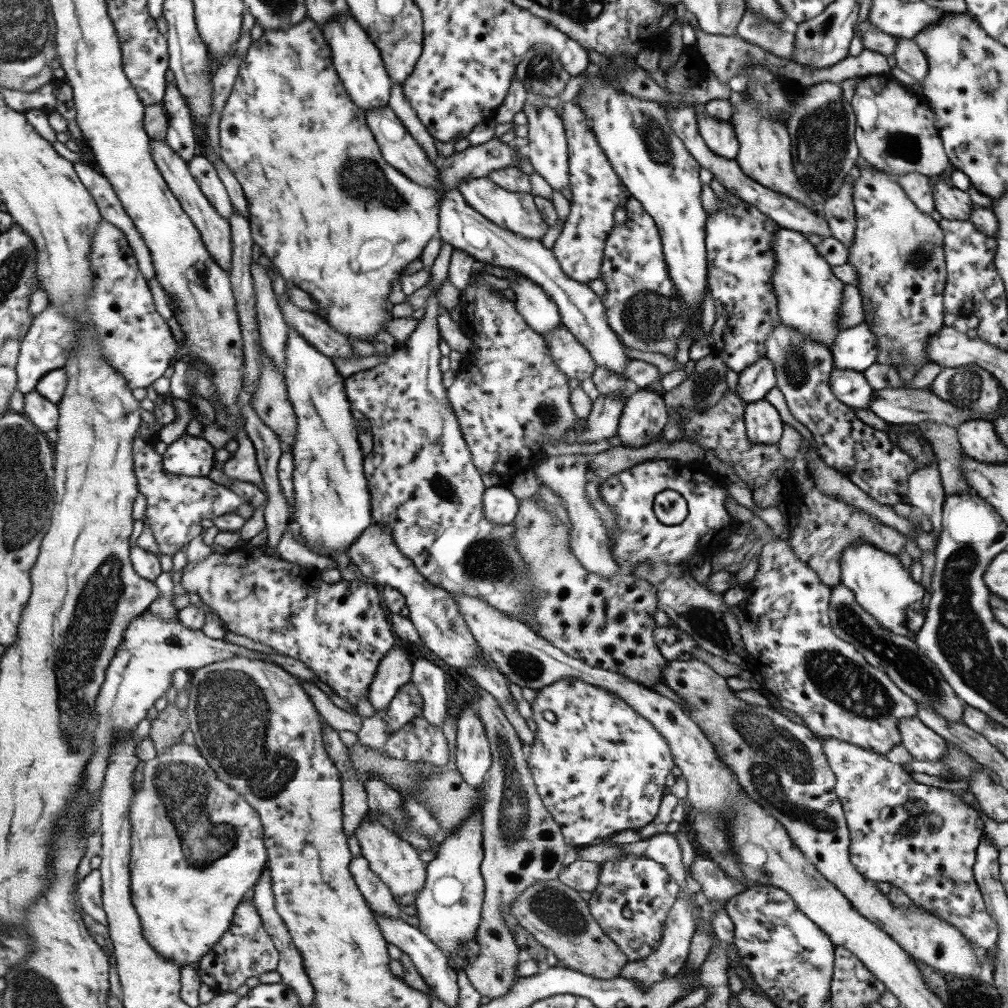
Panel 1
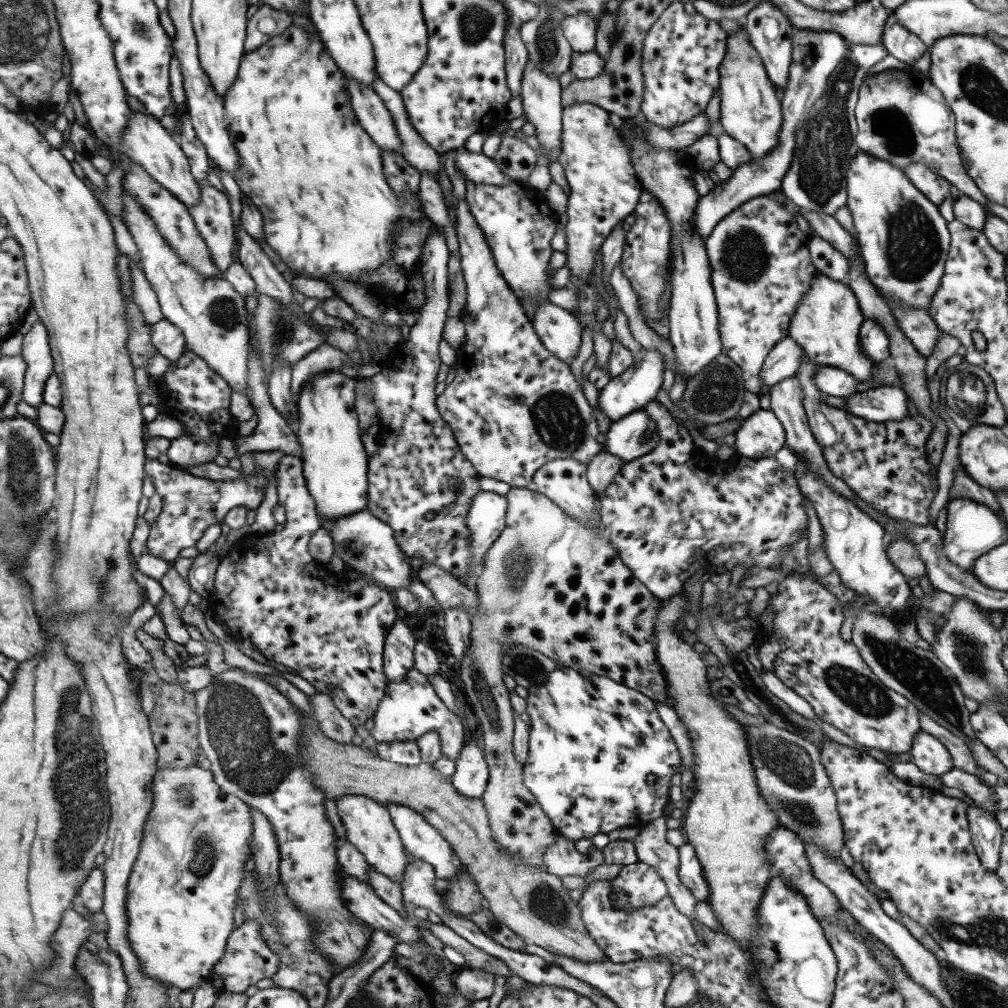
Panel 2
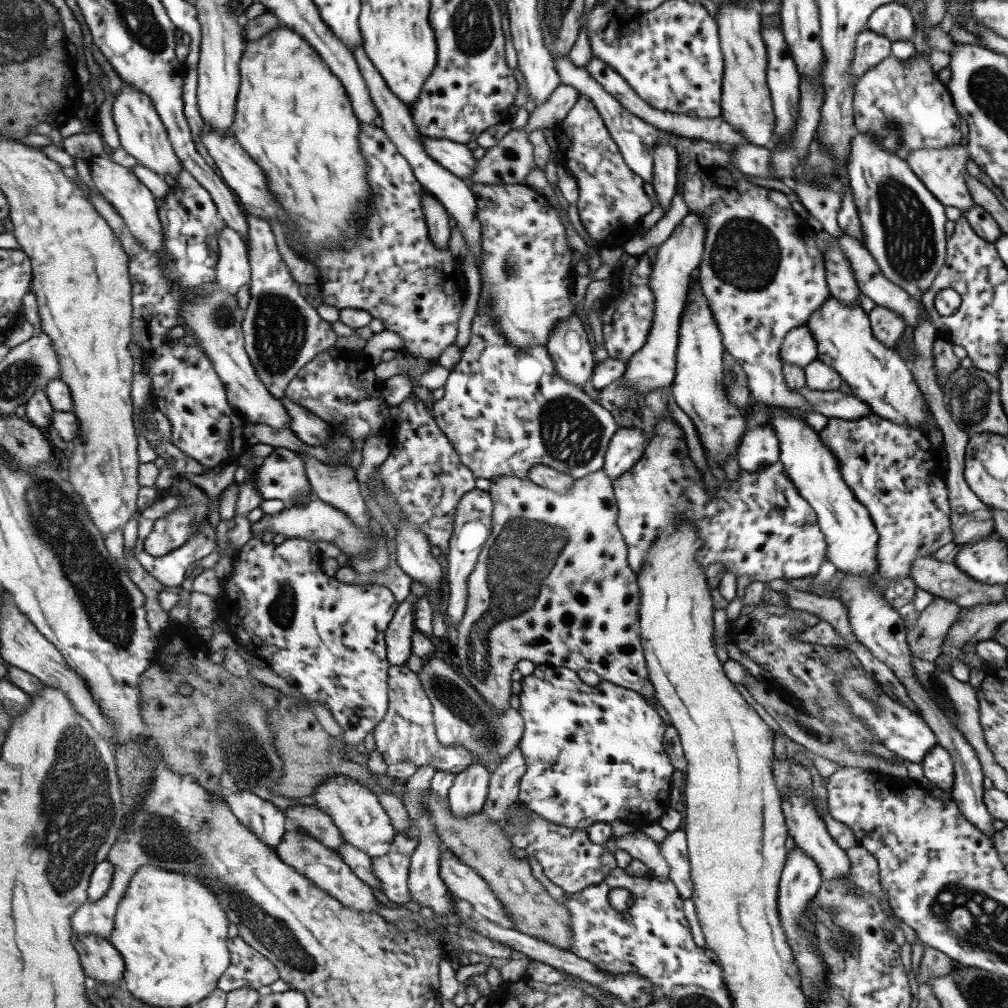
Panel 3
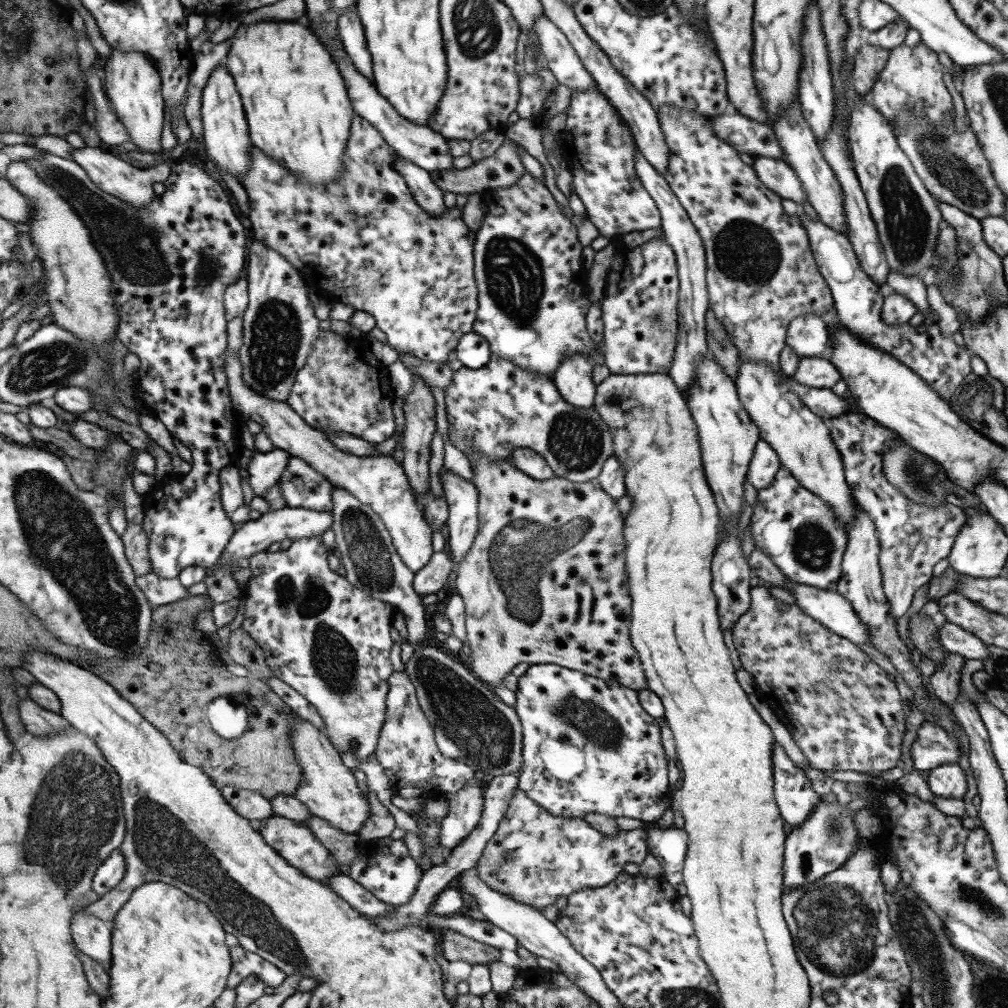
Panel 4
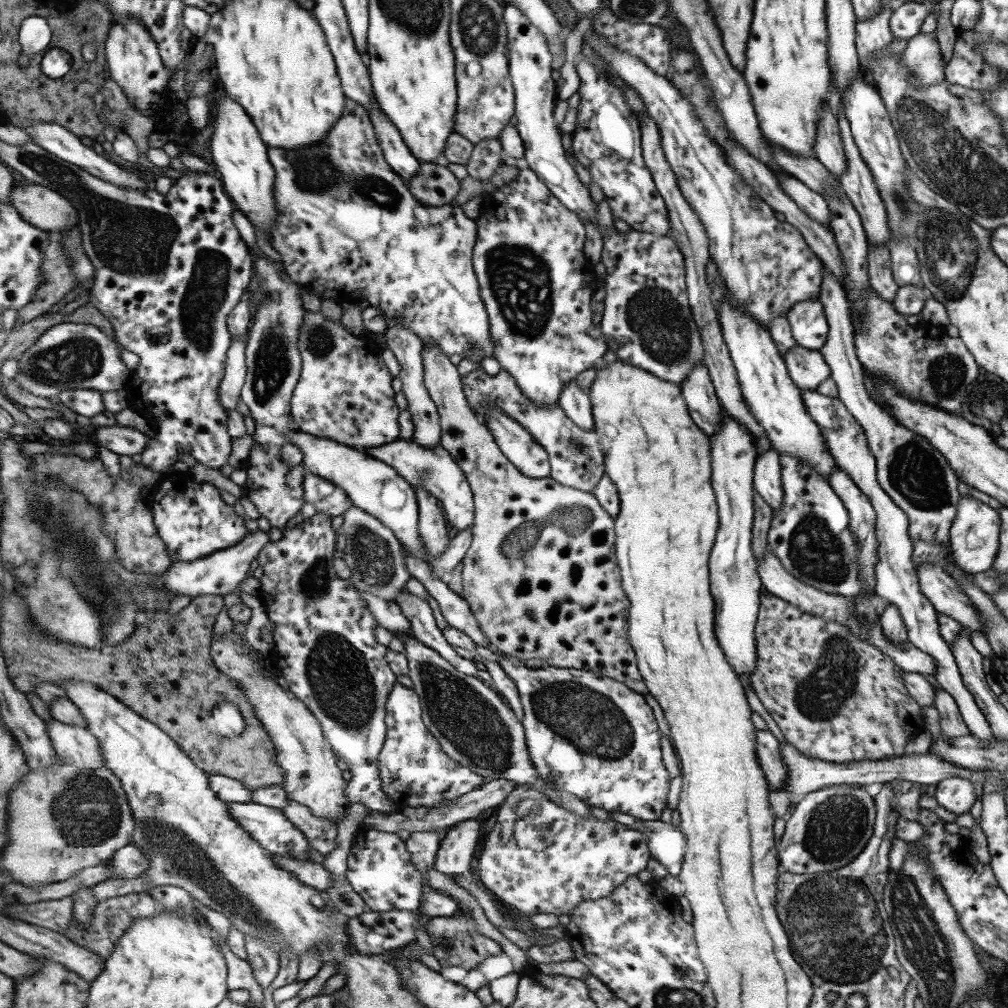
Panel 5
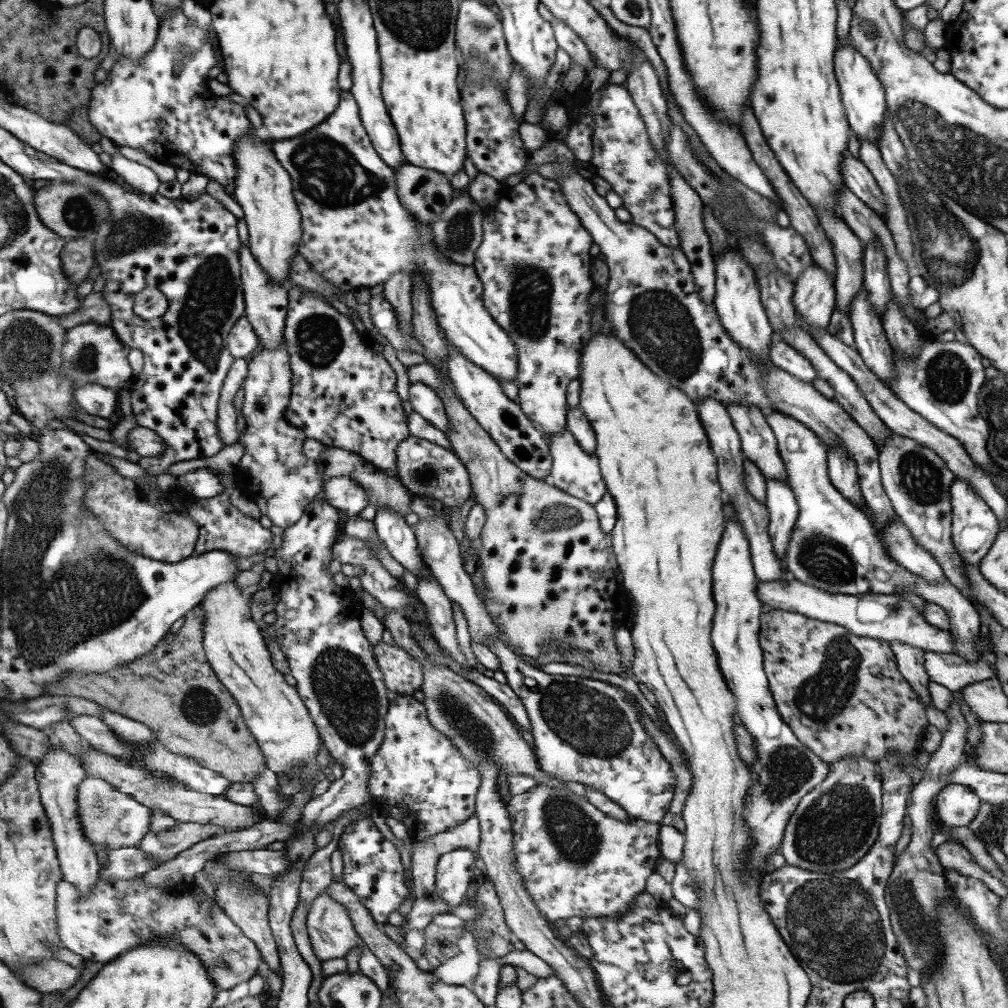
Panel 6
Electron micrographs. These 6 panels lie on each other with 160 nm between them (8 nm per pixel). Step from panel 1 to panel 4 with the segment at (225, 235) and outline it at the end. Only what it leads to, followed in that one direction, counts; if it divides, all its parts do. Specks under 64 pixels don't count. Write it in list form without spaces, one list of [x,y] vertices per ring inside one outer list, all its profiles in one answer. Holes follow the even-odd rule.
[[[111,48],[104,70],[106,96],[120,121],[130,134],[130,140],[148,152],[162,150],[161,136],[165,126],[166,98],[163,95],[163,76],[154,59],[141,50]]]

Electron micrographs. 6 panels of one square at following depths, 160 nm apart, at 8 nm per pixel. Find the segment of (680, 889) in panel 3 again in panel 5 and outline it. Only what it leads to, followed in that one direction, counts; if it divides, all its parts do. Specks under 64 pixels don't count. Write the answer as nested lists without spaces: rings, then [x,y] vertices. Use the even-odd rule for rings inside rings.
[[[616,810],[607,813],[613,821],[644,834],[650,858],[662,864],[671,876],[678,876],[684,860],[686,840],[677,826],[660,820],[639,820]]]

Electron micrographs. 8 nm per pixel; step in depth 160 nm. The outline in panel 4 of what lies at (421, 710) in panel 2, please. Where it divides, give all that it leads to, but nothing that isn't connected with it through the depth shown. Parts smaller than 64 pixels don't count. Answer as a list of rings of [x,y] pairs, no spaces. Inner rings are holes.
[[[392,670],[387,677],[387,684],[384,724],[377,737],[374,755],[388,778],[389,789],[395,792],[405,787],[415,787],[426,801],[453,796],[478,775],[465,762],[448,759],[439,752],[432,726],[419,708],[416,692],[407,673]]]

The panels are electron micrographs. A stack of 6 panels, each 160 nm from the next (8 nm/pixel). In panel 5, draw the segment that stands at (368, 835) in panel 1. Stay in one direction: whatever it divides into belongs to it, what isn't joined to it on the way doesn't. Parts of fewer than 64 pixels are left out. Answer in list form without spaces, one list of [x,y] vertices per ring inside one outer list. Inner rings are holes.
[[[232,631],[214,638],[211,654],[220,671],[240,682],[251,706],[255,706],[255,713],[271,735],[274,748],[278,750],[279,764],[286,770],[283,788],[288,792],[288,797],[307,806],[317,817],[338,820],[338,816],[346,812],[349,804],[345,780],[337,764],[338,755],[326,739],[322,722],[281,679],[275,681],[265,676],[263,669],[269,669],[266,661],[258,660],[254,650],[250,650],[250,645]]]

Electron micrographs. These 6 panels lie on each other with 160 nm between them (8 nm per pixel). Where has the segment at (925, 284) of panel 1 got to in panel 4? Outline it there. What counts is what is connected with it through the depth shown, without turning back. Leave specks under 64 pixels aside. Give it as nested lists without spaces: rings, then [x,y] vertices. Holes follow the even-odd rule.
[[[856,95],[848,121],[846,138],[850,144],[852,168],[866,200],[871,219],[875,224],[889,272],[894,270],[904,274],[904,276],[921,277],[923,272],[931,266],[938,233],[937,228],[942,220],[936,199],[923,186],[907,155],[898,147],[896,135],[893,133],[893,128],[887,124],[886,118],[883,118],[879,111],[875,110],[875,107],[871,106],[870,103],[867,103],[862,96]]]

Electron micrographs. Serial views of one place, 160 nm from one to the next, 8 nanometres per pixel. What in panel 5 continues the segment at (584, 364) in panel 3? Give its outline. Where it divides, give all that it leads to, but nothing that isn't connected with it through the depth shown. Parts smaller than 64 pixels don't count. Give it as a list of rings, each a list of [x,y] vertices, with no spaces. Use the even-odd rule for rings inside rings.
[[[574,379],[560,390],[556,403],[573,425],[583,430],[594,430],[590,398],[587,391],[584,391]]]

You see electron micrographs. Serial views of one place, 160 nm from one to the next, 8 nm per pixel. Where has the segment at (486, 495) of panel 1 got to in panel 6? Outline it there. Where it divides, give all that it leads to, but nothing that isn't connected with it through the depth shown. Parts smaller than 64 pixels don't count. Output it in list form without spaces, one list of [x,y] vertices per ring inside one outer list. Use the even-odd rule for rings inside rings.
[[[409,436],[399,442],[395,457],[399,482],[409,493],[438,500],[443,506],[450,508],[460,507],[469,499],[470,485],[467,472],[449,450],[431,444],[423,438]]]

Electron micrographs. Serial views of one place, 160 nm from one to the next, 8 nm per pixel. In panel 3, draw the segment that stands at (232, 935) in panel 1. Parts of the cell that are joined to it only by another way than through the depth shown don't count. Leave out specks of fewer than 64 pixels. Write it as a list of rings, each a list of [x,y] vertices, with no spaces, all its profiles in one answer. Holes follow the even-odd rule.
[[[241,936],[232,938],[229,948],[233,960],[219,982],[219,989],[225,992],[241,988],[258,989],[261,986],[269,987],[281,978],[274,962],[253,946],[247,945]]]

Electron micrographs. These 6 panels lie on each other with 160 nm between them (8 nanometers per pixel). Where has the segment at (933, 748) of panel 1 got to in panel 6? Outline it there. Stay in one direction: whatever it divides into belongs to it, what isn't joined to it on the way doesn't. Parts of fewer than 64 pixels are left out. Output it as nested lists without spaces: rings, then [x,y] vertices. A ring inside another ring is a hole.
[[[947,783],[935,796],[933,811],[936,825],[967,826],[979,812],[979,797],[968,786]]]

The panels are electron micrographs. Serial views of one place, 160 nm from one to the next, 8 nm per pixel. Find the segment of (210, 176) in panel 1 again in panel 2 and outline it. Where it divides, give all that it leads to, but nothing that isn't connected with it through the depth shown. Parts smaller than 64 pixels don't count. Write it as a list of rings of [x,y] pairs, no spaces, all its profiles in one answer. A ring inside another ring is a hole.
[[[201,179],[199,183],[202,186],[202,199],[196,206],[188,208],[194,215],[199,234],[204,236],[214,261],[222,270],[220,276],[226,278],[226,270],[229,270],[234,261],[234,252],[237,251],[232,204],[229,197],[211,186],[206,179]]]

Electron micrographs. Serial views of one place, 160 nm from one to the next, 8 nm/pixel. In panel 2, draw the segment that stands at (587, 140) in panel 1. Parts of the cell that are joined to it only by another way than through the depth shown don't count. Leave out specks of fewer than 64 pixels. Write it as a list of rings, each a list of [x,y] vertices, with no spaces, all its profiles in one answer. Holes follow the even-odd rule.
[[[575,103],[562,106],[561,124],[561,146],[558,162],[563,168],[570,193],[566,197],[565,250],[559,258],[559,262],[567,266],[571,276],[588,282],[595,266],[595,256],[600,250],[600,244],[617,223],[623,222],[625,216],[633,212],[643,190],[636,179],[636,171],[630,163],[627,147],[620,139],[611,114],[603,110],[602,107],[591,103]]]

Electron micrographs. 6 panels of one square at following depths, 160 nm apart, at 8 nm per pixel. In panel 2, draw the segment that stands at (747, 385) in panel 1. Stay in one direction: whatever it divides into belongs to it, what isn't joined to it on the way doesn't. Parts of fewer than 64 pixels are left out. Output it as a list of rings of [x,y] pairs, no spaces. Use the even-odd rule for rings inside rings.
[[[789,336],[778,340],[764,358],[760,371],[760,384],[773,386],[784,378],[793,376],[804,352],[796,345]]]

